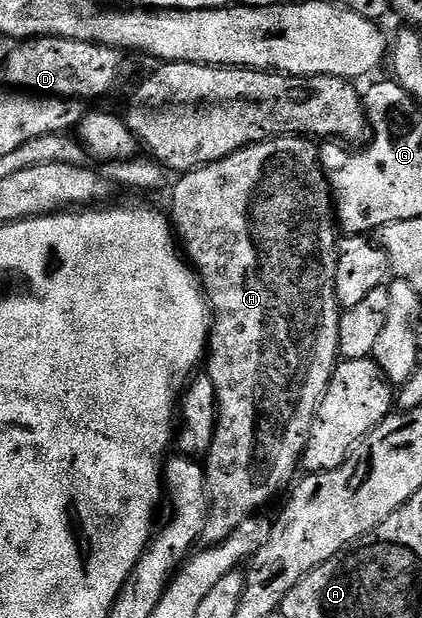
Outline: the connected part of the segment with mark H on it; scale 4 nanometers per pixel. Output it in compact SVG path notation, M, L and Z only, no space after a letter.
M305 135L267 137L266 140L258 141L254 145L245 145L242 149L238 149L232 155L228 155L216 163L208 163L204 167L193 169L190 173L181 174L173 182L172 192L169 194L171 197L168 216L172 222L172 228L184 250L187 262L192 266L204 290L206 304L210 307L212 318L208 356L204 361L204 369L212 379L212 387L216 389L218 422L216 423L216 435L212 439L212 447L204 458L208 512L200 541L206 547L218 545L231 537L251 517L261 514L263 512L261 509L282 488L285 490L295 480L294 468L296 470L299 468L300 458L306 446L306 437L310 433L318 404L322 402L324 391L334 374L334 367L340 360L338 336L340 335L342 314L334 286L340 233L336 228L335 218L332 216L332 198L322 164L318 158L318 151L319 146Z

